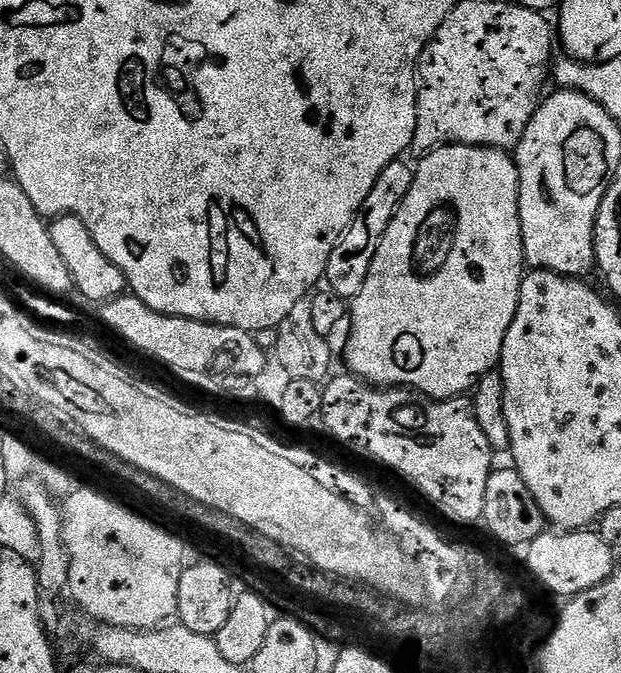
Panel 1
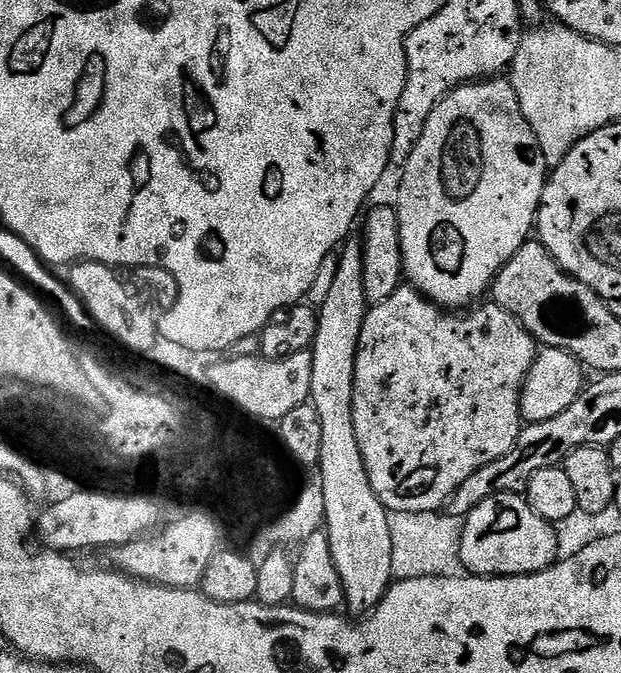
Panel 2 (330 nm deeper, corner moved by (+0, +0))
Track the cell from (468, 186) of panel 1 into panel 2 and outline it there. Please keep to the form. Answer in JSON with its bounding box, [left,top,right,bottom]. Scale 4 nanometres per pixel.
[394,78,550,310]

